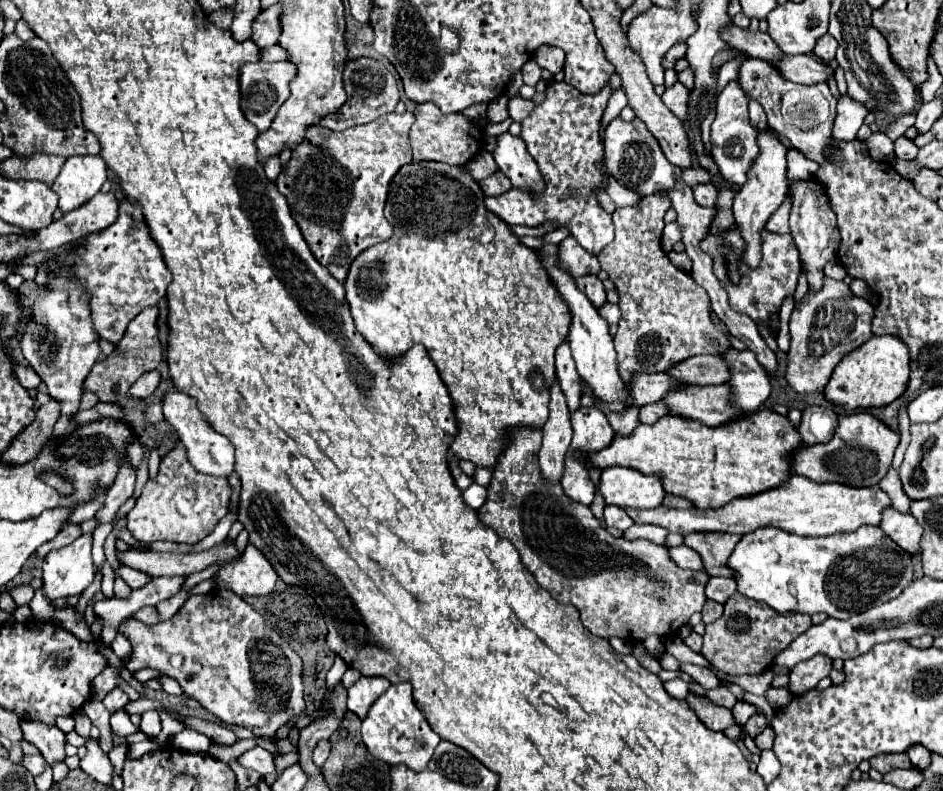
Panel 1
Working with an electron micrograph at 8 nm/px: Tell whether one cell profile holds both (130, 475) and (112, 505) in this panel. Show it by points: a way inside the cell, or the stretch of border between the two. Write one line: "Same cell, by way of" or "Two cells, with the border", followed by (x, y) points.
Same cell, by way of (128, 491)

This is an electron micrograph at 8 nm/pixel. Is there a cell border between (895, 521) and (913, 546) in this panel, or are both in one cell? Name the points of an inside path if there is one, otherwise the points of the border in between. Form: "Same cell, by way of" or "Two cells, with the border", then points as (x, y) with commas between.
Same cell, by way of (904, 531)

